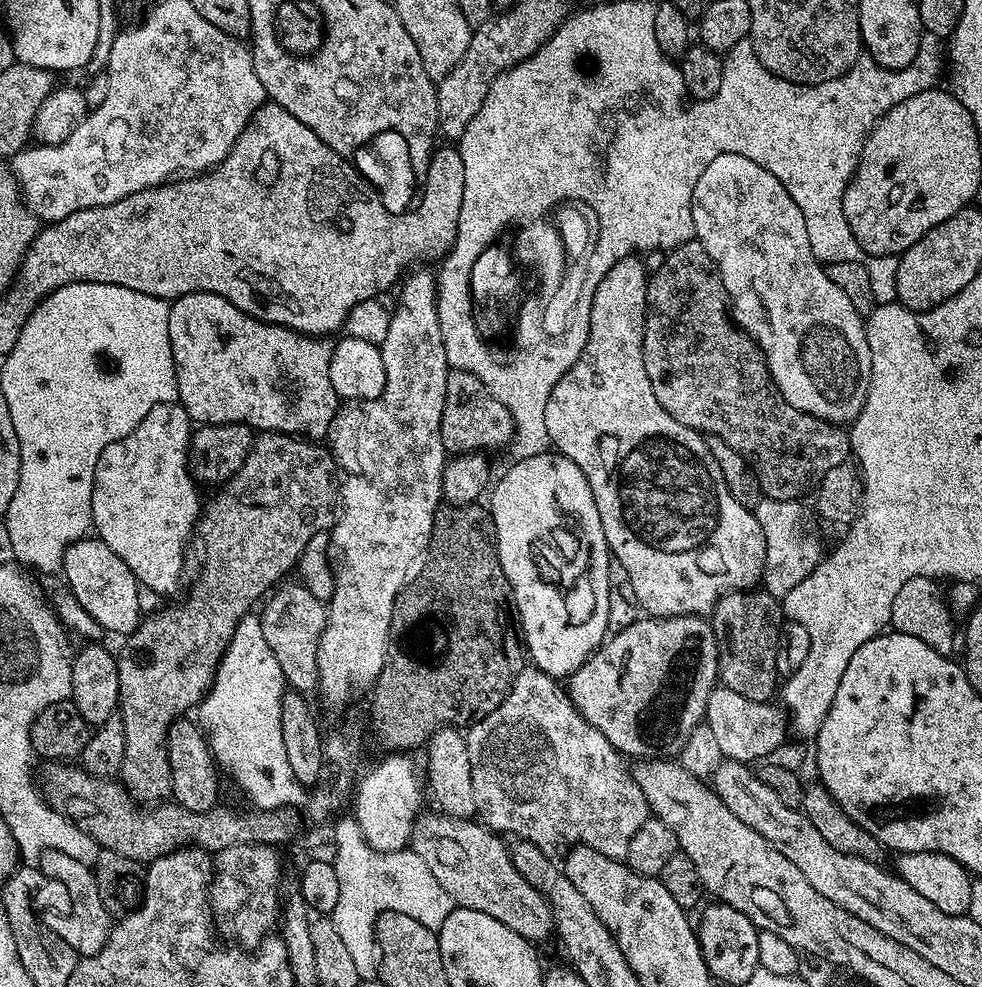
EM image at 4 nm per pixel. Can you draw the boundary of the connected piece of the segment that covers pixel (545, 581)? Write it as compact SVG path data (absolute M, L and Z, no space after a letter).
M549 450L542 454L534 454L534 458L515 461L511 466L513 468L506 469L504 477L498 482L496 480L490 488L490 495L492 494L490 511L496 527L498 558L502 562L502 570L506 574L506 578L510 582L512 603L515 615L518 617L522 643L531 663L535 667L541 668L548 676L567 678L574 670L578 670L578 666L582 666L588 661L588 657L604 643L610 632L610 627L608 628L608 615L612 612L612 596L608 593L610 553L602 530L602 518L598 518L598 506L594 506L594 494L590 490L590 482L586 482L586 474L582 474L582 470L578 470L578 462L570 462L570 458L566 458L561 452Z

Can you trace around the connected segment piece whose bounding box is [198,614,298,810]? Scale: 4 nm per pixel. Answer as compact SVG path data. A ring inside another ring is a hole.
M256 614L244 616L242 622L238 622L234 638L230 638L228 649L216 668L212 687L198 705L198 723L217 763L232 774L245 794L253 800L253 805L259 810L277 810L295 803L298 785L293 778L290 762L286 762L286 745L282 742L282 706L276 692L278 672L271 663L264 664L264 656L266 660L266 634L262 634L260 617Z

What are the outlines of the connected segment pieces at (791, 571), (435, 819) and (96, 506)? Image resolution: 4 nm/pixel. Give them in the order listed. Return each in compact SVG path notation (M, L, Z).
M764 496L753 509L766 537L766 562L763 566L761 583L766 592L779 600L782 600L790 590L798 586L803 578L812 573L822 559L819 544L806 534L803 526L802 505L803 503L797 500L770 499Z
M435 810L425 811L412 826L410 851L426 862L430 874L434 874L438 886L450 894L455 907L490 914L490 918L498 918L502 926L510 926L514 934L522 934L522 938L533 942L551 937L554 932L552 908L546 898L518 874L509 845L504 845L500 841L503 839L491 828L476 822L472 818L460 820L457 816L445 816Z
M159 404L134 426L134 430L130 430L130 434L126 434L126 438L106 446L96 459L91 527L114 554L130 566L137 581L147 591L149 588L160 596L172 596L180 588L180 579L184 576L184 551L188 548L188 539L193 539L202 511L201 489L188 471L188 447L193 431L194 421L188 417L183 404Z

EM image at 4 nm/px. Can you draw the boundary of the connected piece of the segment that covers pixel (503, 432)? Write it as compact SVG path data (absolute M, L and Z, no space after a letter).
M453 367L446 378L446 402L442 406L440 437L445 453L492 454L495 448L507 449L512 443L514 422L506 406L502 406L494 394L477 376L475 371Z

